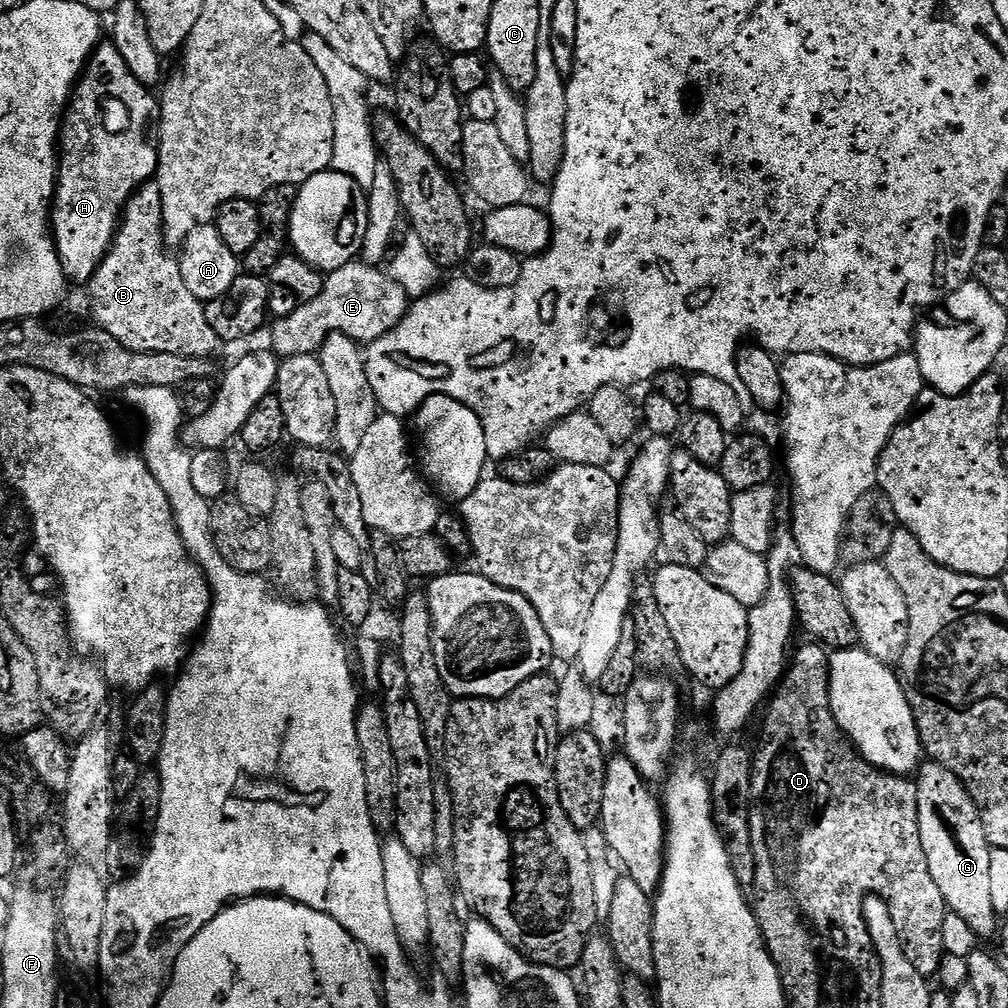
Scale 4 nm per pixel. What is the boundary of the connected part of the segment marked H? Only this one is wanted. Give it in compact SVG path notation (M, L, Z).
M104 42L97 47L92 53L92 58L88 62L86 69L81 75L75 89L74 95L66 109L66 115L62 121L62 141L58 146L60 154L60 174L56 180L56 198L52 207L50 217L50 227L56 241L56 252L60 255L60 260L64 266L64 275L68 277L73 285L84 284L91 285L94 274L98 270L98 266L102 266L102 262L106 258L112 244L116 241L116 231L120 227L120 221L124 215L125 209L128 207L129 200L149 183L160 171L160 133L158 131L158 121L160 118L160 105L157 97L152 97L153 89L147 84L143 84L136 77L127 65L127 60L123 52L116 47L115 43Z

